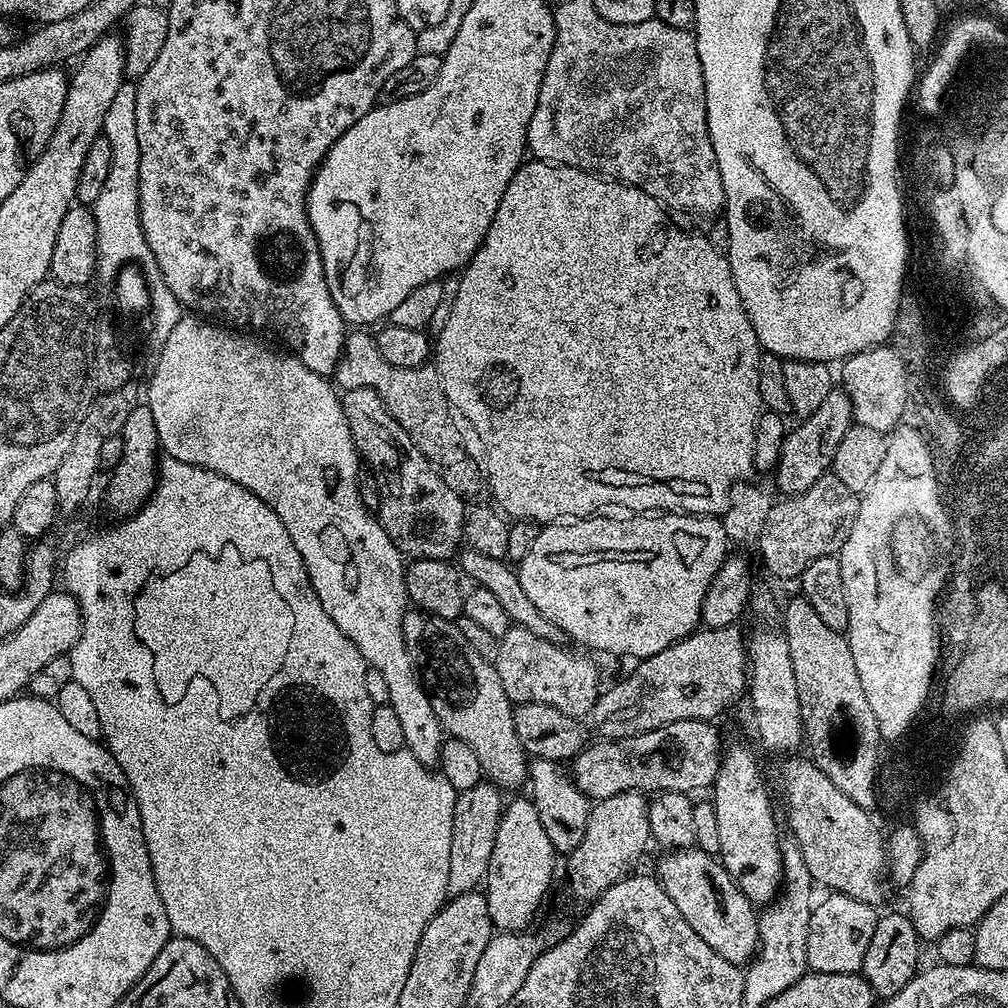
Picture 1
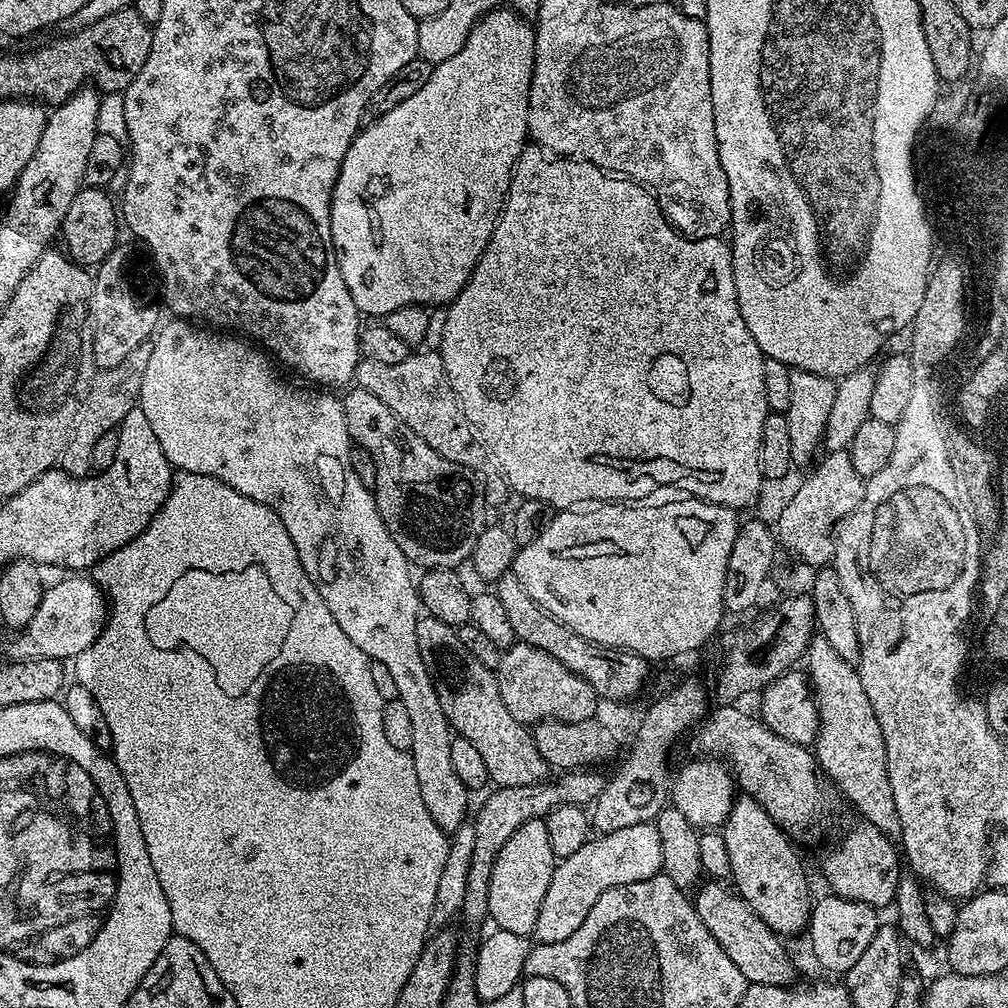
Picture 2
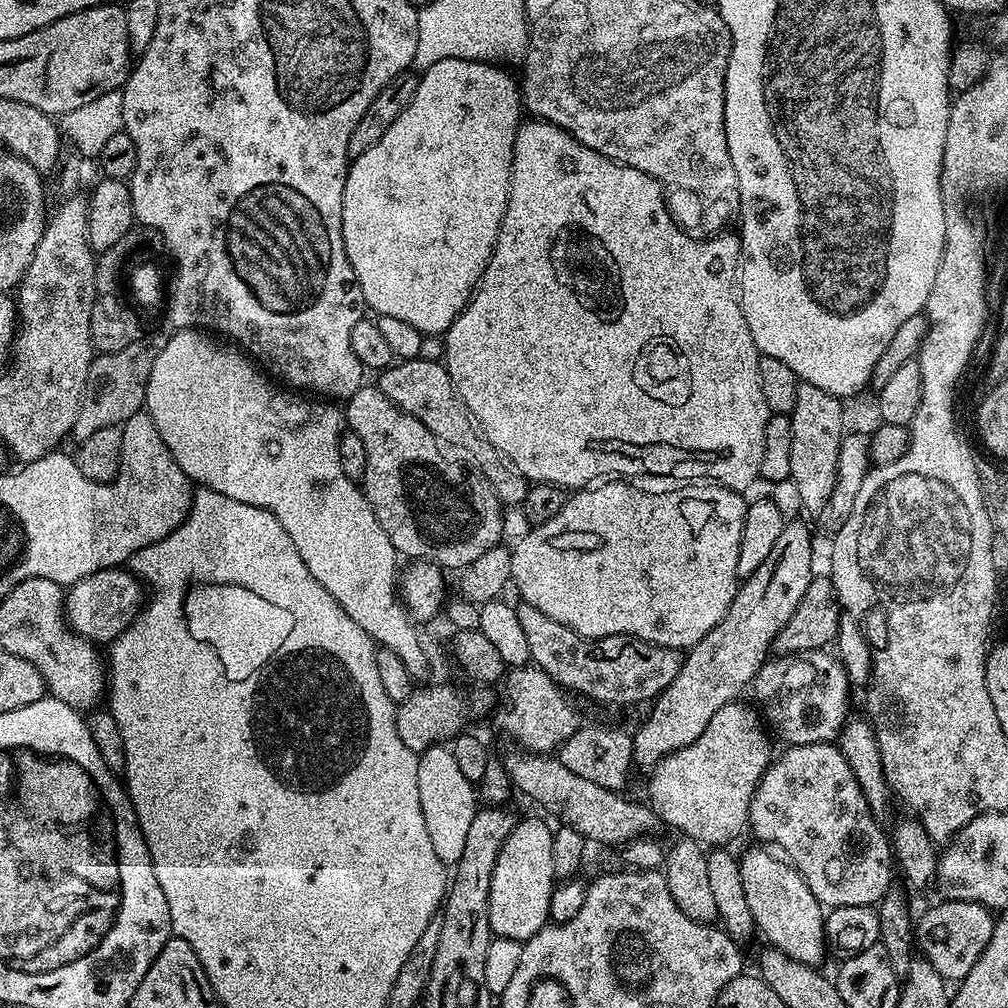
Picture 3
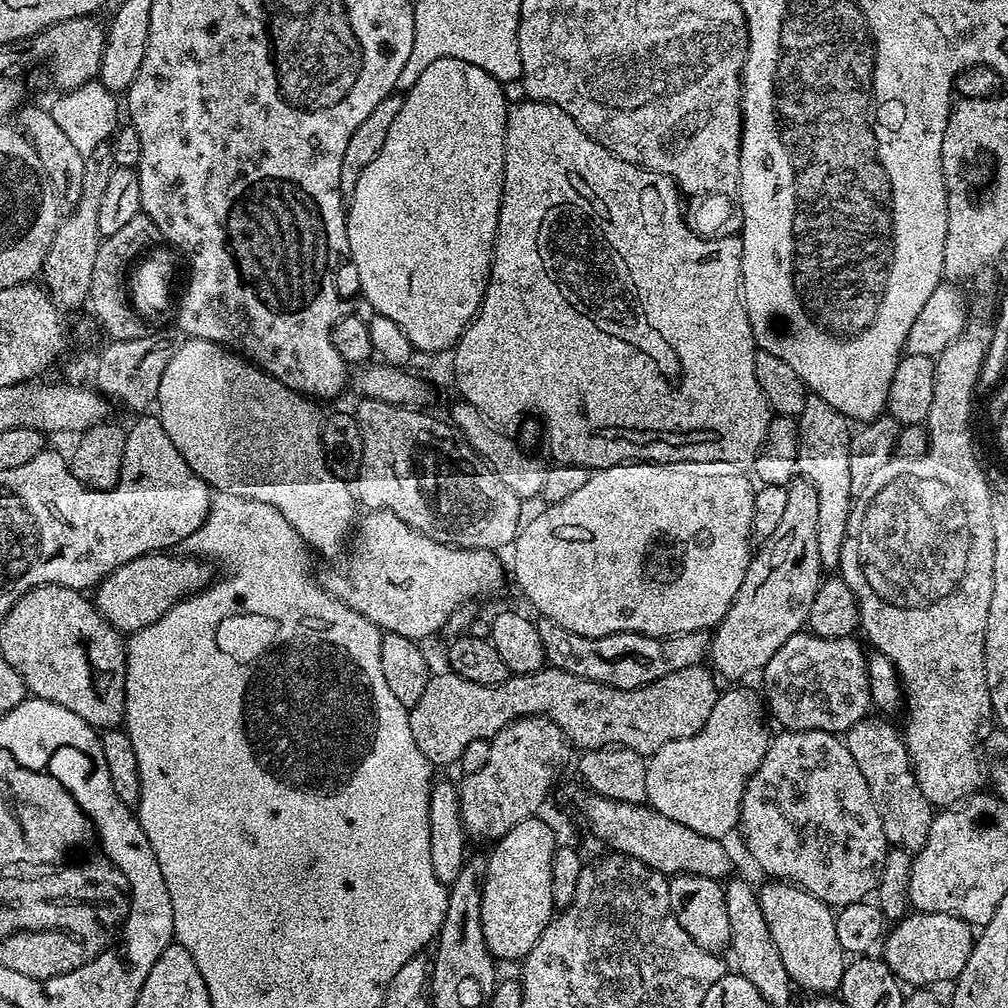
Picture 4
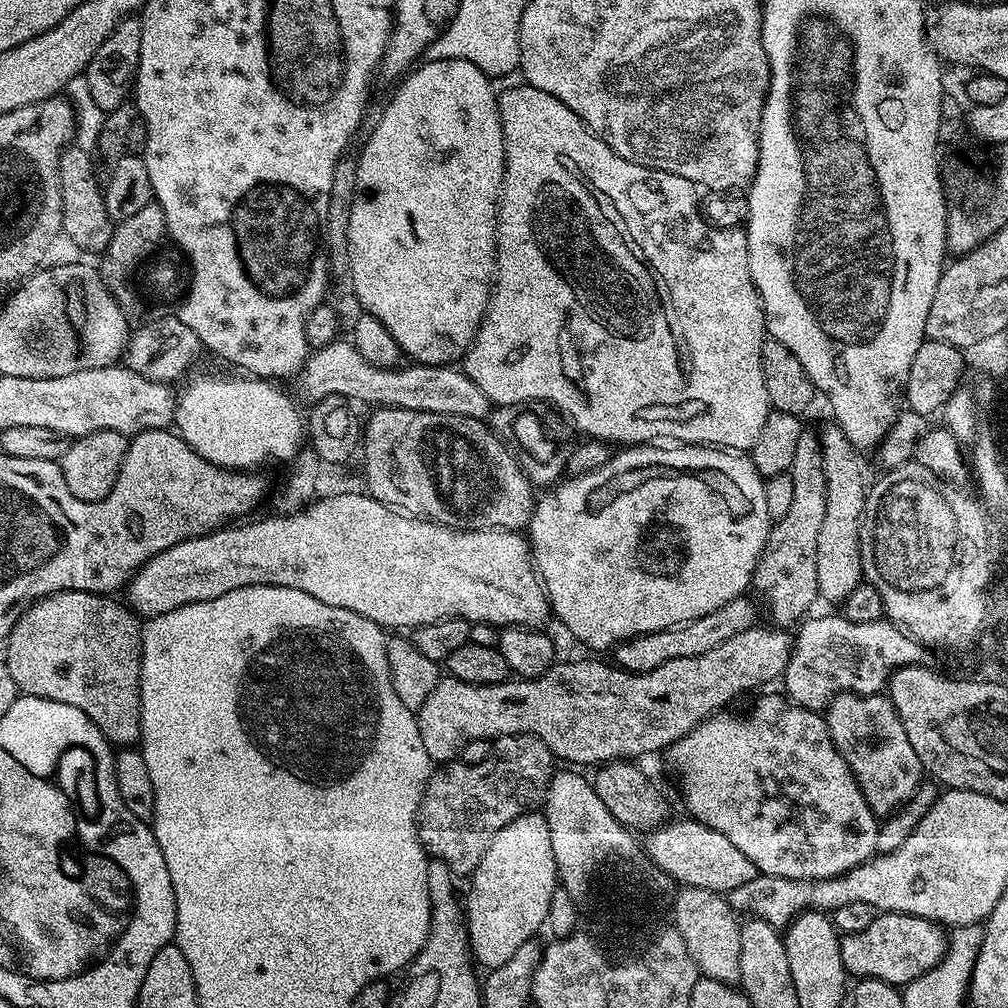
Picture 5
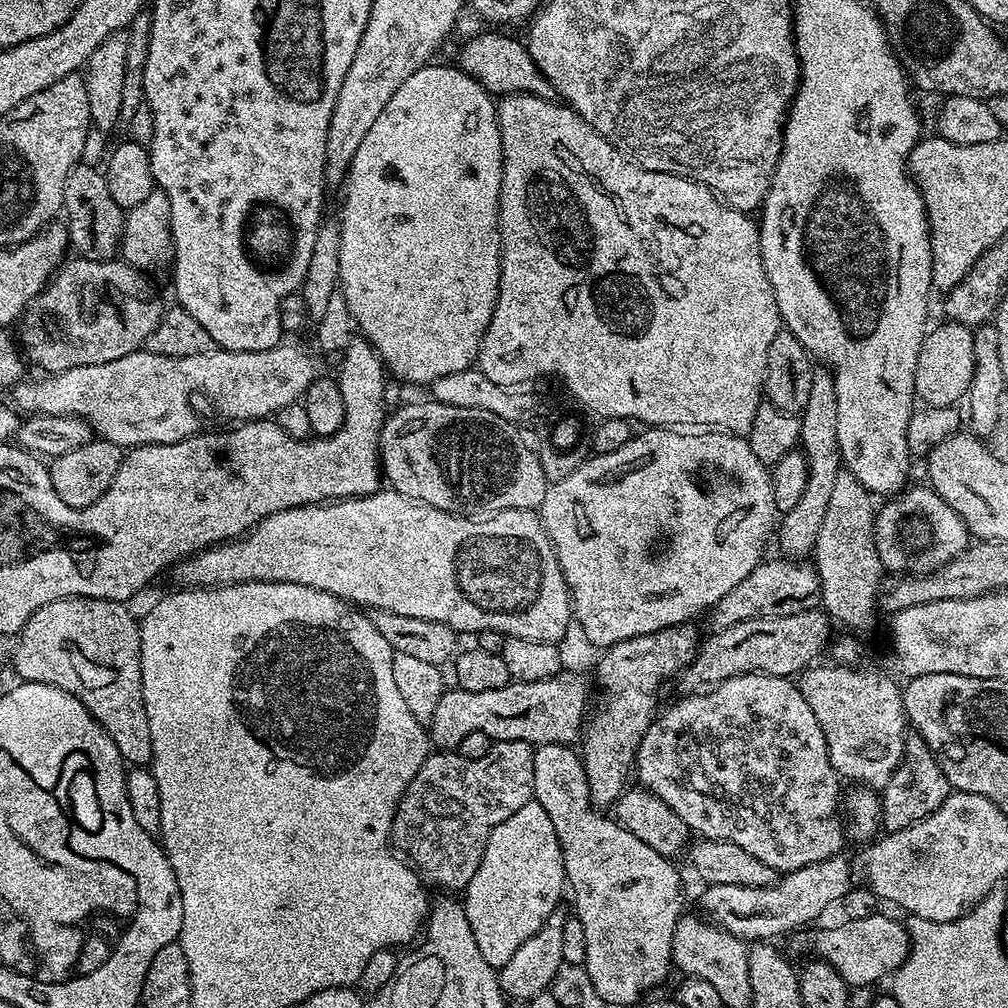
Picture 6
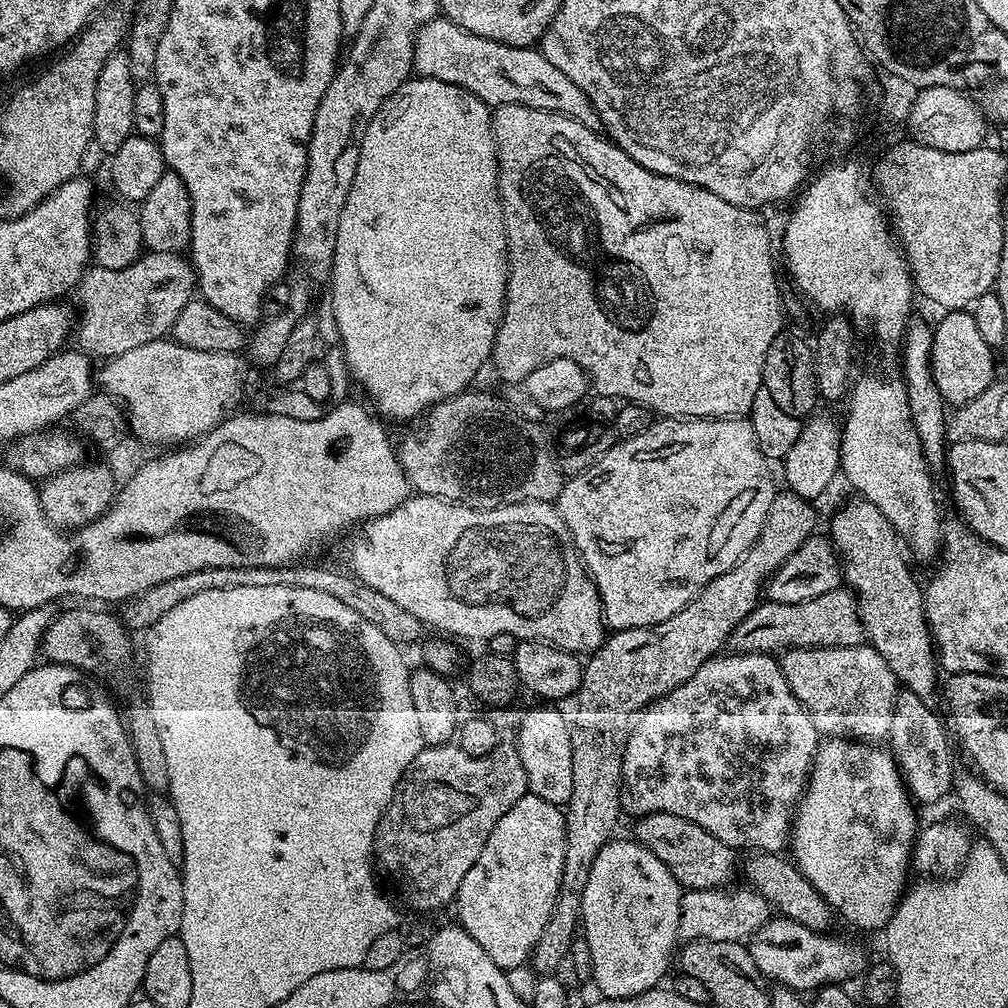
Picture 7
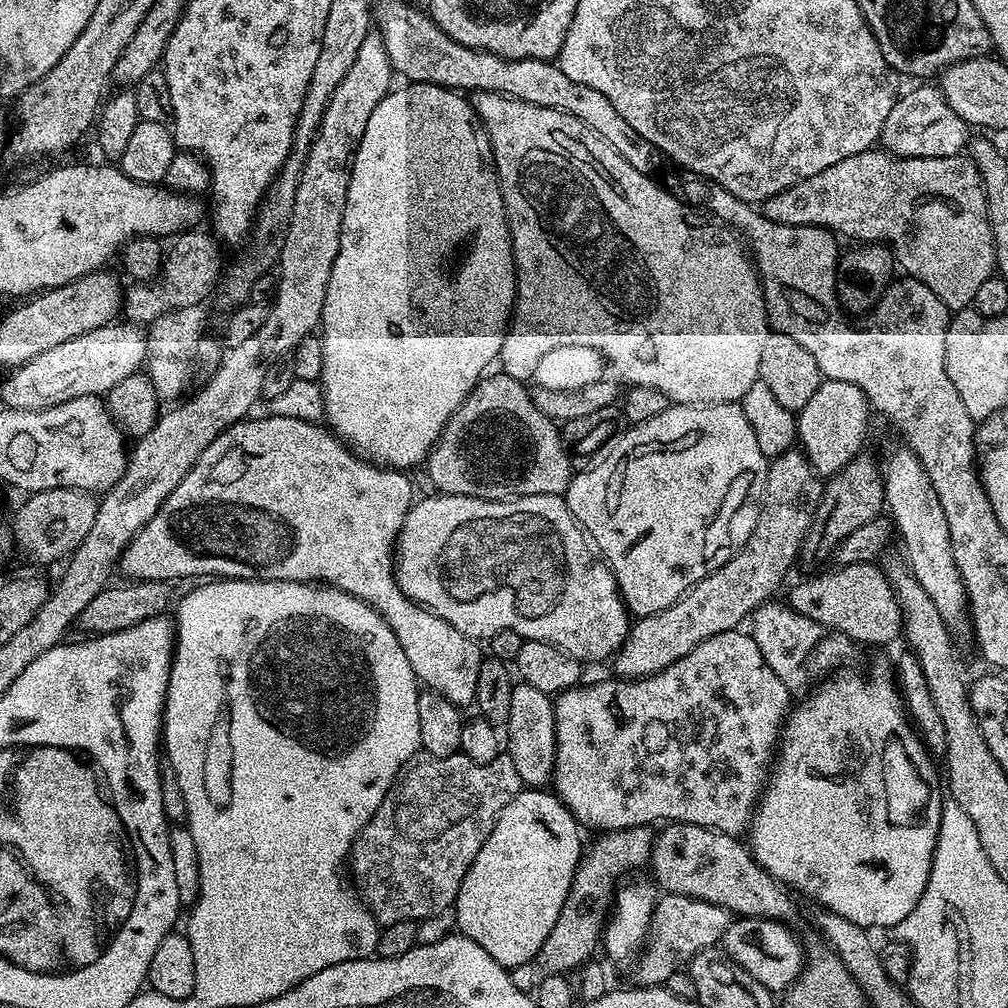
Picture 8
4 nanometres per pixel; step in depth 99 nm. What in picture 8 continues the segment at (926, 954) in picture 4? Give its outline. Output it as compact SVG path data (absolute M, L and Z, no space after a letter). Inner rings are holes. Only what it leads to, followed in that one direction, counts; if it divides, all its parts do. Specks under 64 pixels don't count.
M738 918L729 923L722 941L725 954L738 962L750 978L762 982L770 994L791 988L804 968L805 945L800 945L799 938L788 927L787 923L767 918Z

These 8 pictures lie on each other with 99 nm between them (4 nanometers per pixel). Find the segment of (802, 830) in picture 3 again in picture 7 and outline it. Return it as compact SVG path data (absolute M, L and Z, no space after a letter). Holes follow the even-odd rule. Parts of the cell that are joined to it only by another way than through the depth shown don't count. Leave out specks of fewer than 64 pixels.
M732 652L711 656L698 670L694 670L694 678L686 678L682 686L678 686L672 692L668 692L660 700L649 704L635 717L628 733L628 741L624 744L624 761L622 762L622 782L620 783L620 807L632 818L639 818L646 814L665 812L666 814L678 814L678 818L686 818L702 830L714 834L718 842L726 842L726 846L743 850L754 848L761 853L783 853L790 844L790 829L792 817L796 815L796 806L808 787L808 777L812 771L812 762L816 758L816 749L821 743L822 737L816 731L810 714L800 705L796 695L790 690L790 686L784 677L784 671L780 668L779 659L775 655L763 652Z

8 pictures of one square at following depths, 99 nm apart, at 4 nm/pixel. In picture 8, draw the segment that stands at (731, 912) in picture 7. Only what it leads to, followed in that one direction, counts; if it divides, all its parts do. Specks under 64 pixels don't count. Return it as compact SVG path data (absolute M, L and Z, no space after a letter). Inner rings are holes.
M661 895L648 928L648 939L635 961L635 983L640 986L664 986L672 974L691 964L702 950L717 947L723 941L729 923L730 914L722 906L689 896Z

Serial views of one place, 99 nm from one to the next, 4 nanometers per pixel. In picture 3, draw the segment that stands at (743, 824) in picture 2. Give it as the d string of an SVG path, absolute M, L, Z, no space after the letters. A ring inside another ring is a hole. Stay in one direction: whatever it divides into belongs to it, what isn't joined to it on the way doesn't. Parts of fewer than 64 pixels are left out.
M756 847L760 848L750 849L745 856L741 855L739 857L739 861L742 886L746 889L746 902L750 905L750 914L754 914L757 929L761 933L764 931L764 936L768 939L765 941L771 947L782 950L782 954L794 958L794 962L802 962L813 966L823 965L824 952L826 953L824 938L825 909L818 902L818 898L814 898L810 886L806 886L802 874L797 868L793 868L787 859L781 858L779 855L776 855L777 857L771 856L768 853L771 851L767 847Z

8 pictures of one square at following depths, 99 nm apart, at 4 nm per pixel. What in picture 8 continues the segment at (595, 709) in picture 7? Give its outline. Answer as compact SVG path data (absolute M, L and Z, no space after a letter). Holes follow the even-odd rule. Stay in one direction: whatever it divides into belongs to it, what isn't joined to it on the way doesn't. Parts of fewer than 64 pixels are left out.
M803 451L783 452L768 466L768 481L760 503L756 529L740 548L718 570L702 578L684 596L666 610L653 616L639 617L629 627L624 645L611 661L620 678L652 676L666 670L678 658L690 654L698 642L714 634L734 632L784 584L796 555L802 552L812 530L812 521L824 497L825 481L816 475Z

